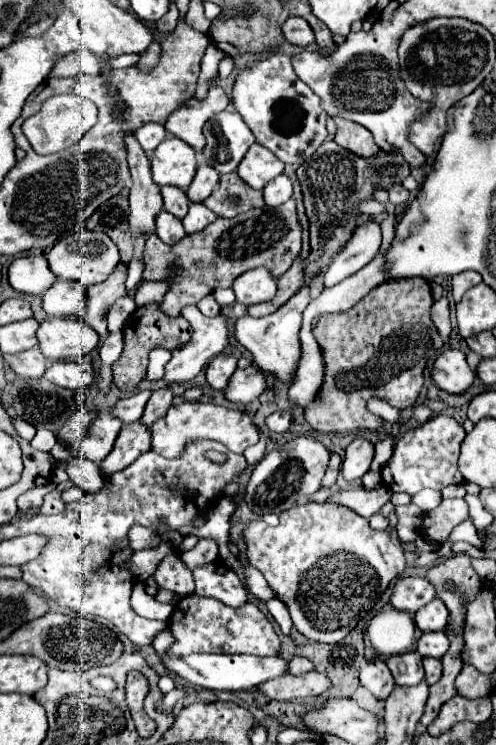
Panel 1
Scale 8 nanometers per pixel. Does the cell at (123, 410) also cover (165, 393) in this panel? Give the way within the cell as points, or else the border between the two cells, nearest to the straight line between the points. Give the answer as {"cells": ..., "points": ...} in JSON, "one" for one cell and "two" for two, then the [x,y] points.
{"cells":"two","points":[[140,420],[142,418],[142,415],[144,414],[146,403],[148,402],[148,399],[151,397],[151,394],[153,392]]}

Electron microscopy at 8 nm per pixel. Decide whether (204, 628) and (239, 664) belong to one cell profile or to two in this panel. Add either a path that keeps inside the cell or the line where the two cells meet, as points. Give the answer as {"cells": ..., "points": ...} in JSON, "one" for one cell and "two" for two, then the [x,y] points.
{"cells":"two","points":[[176,656],[181,657],[191,654],[204,653],[226,655],[248,654],[257,655],[260,657],[278,656]]}

